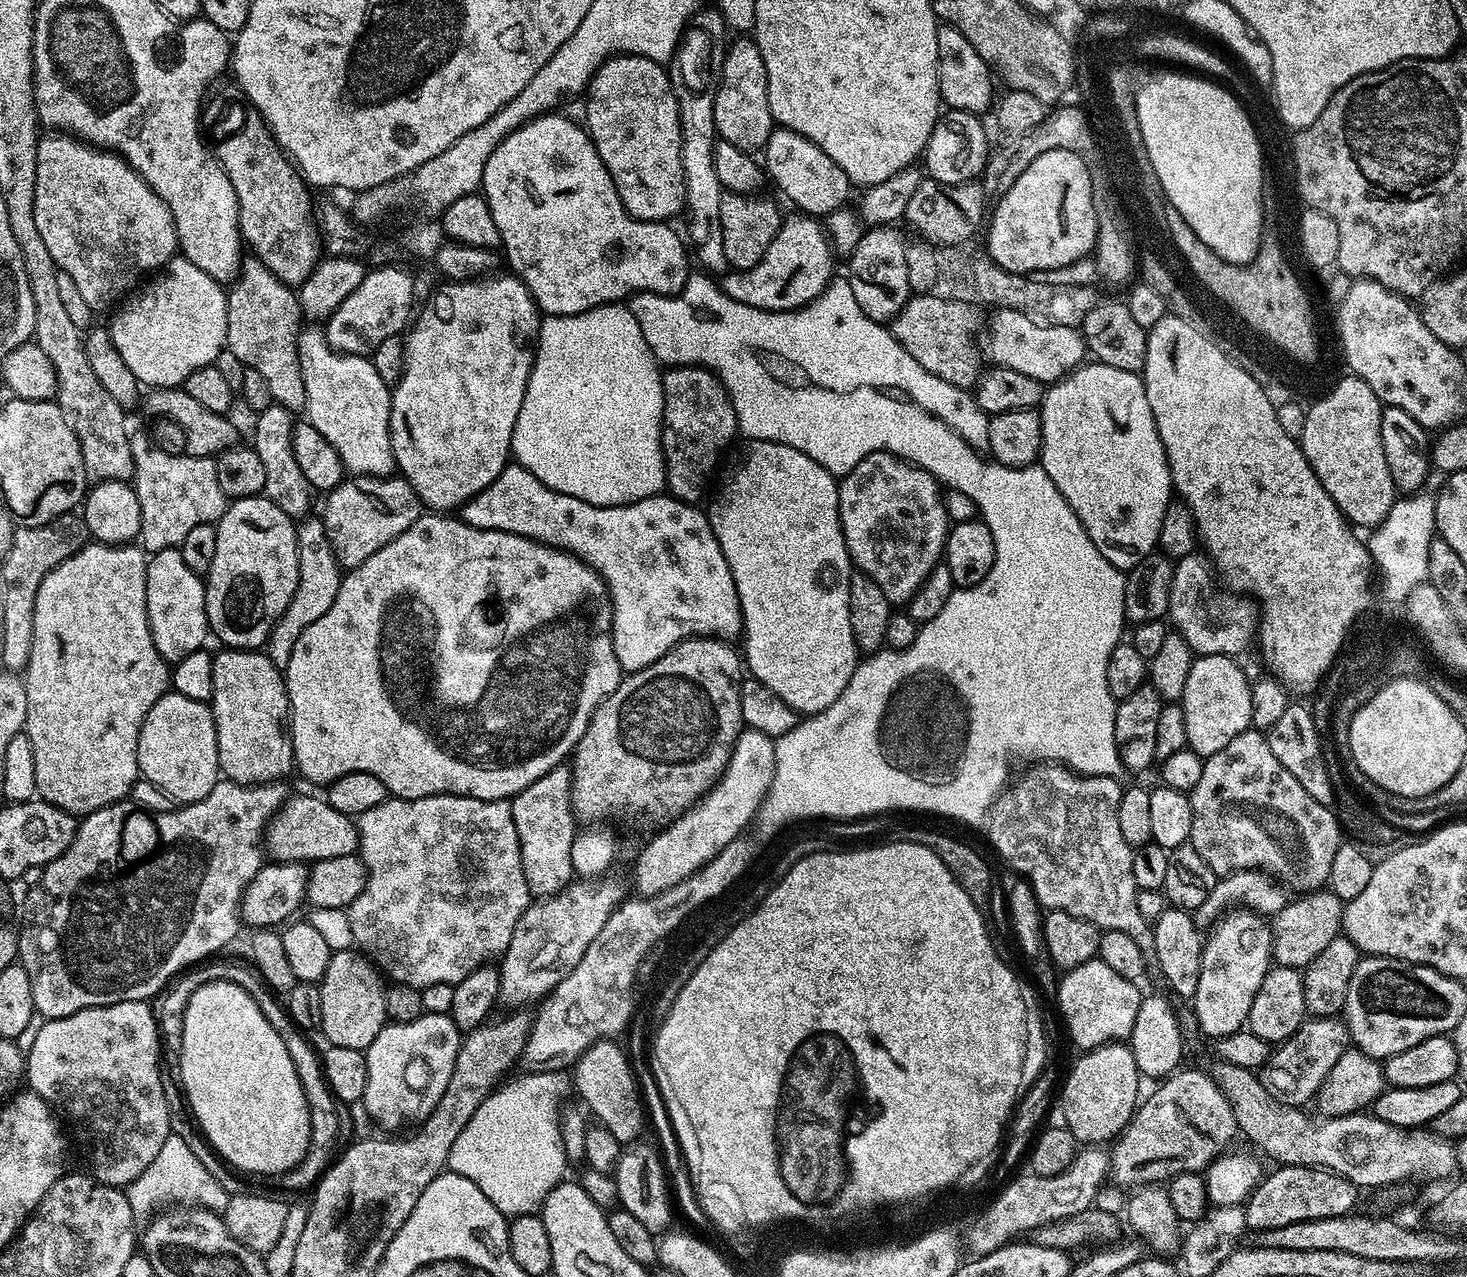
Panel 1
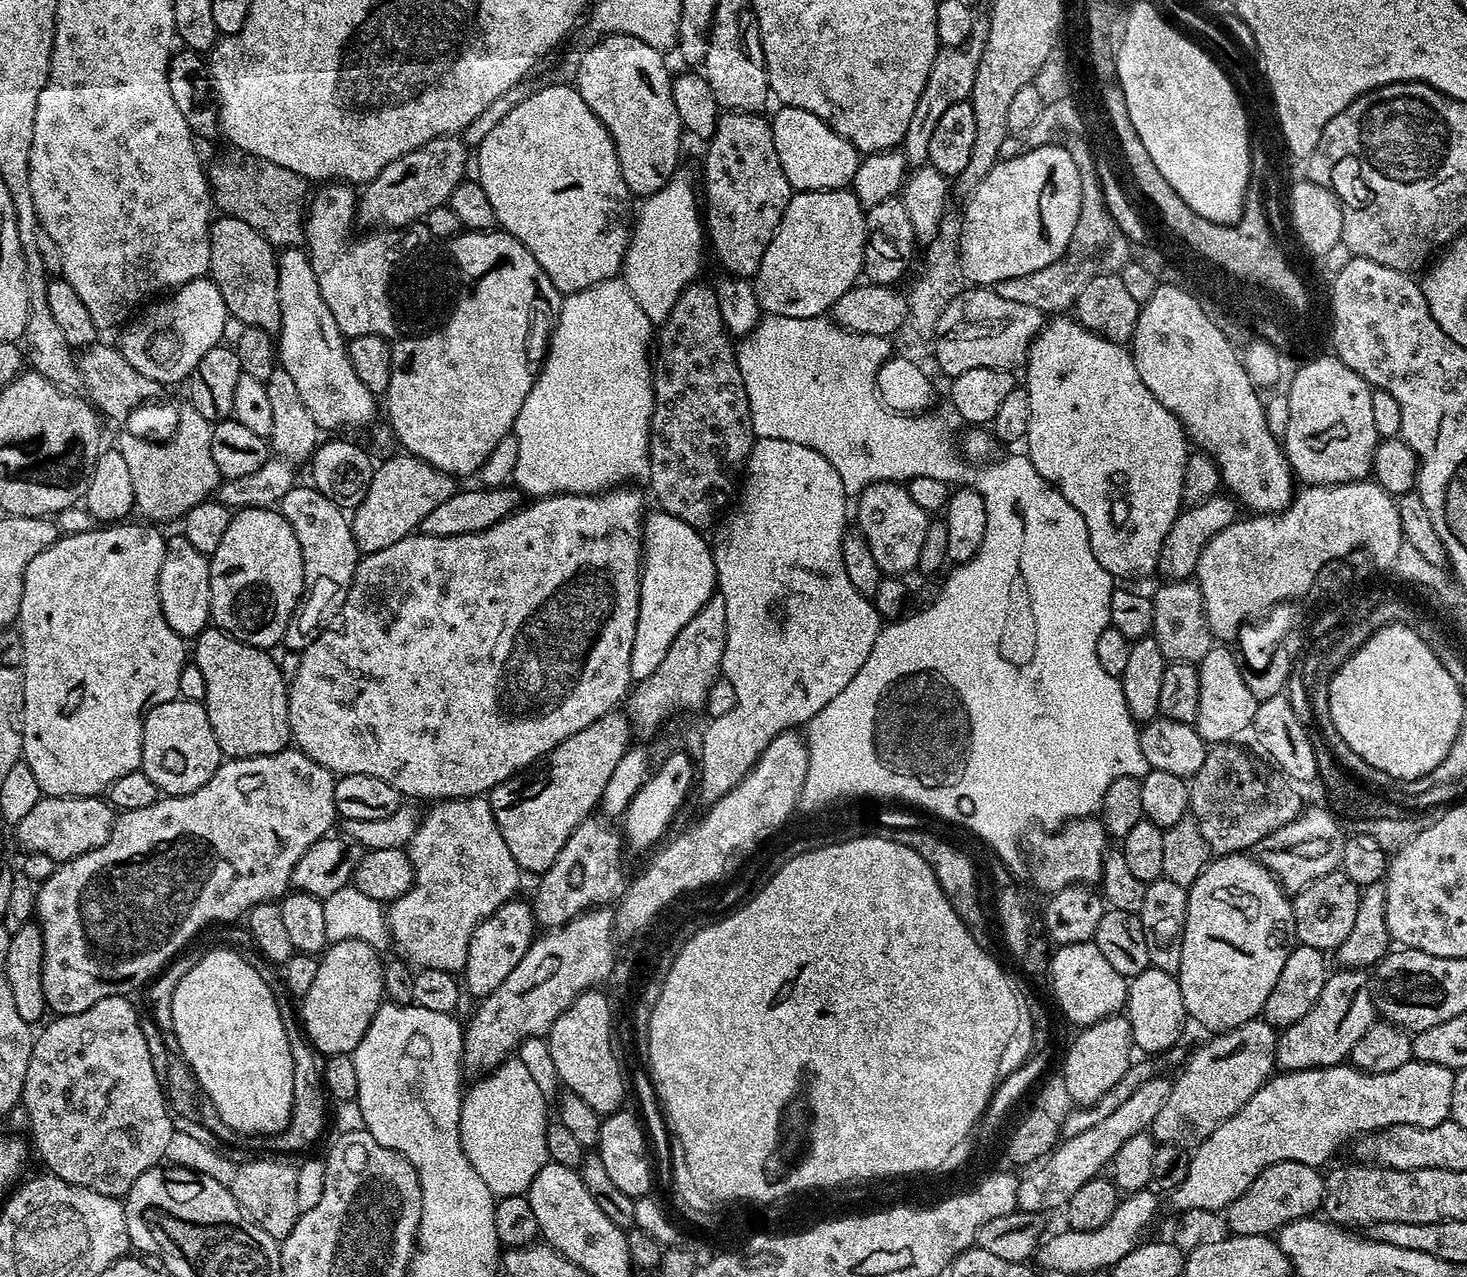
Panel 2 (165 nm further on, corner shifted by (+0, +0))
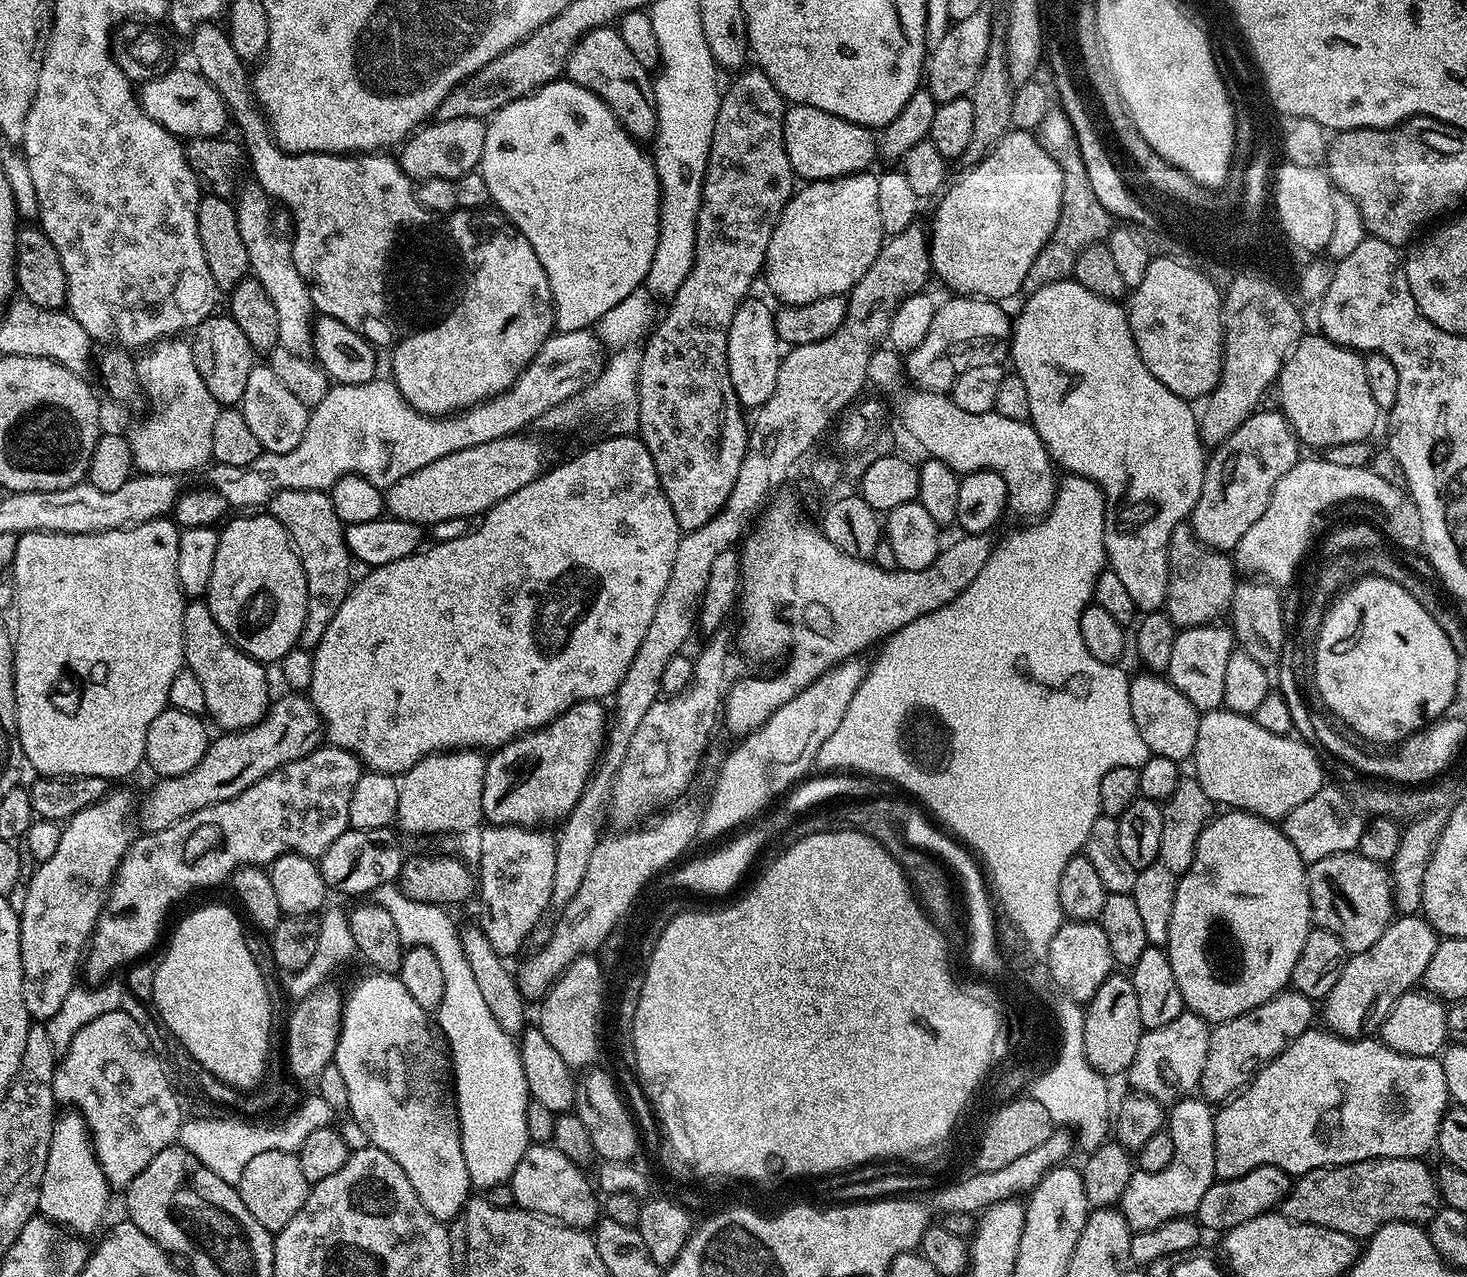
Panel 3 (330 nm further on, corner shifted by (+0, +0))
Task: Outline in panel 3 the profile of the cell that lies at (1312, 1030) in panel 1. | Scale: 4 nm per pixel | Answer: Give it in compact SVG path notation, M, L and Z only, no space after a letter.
M1397 915L1382 934L1382 938L1378 938L1378 942L1374 942L1374 946L1370 946L1370 950L1357 952L1345 959L1338 982L1334 982L1334 990L1330 990L1330 994L1322 1001L1322 1007L1324 1007L1323 1027L1327 1031L1336 1033L1337 1036L1343 1036L1346 1040L1358 1040L1365 1034L1375 1033L1379 1029L1380 1023L1386 1018L1386 1014L1390 1014L1390 1010L1398 1002L1400 995L1415 989L1423 981L1424 971L1428 969L1437 943L1438 933L1429 926L1423 915Z

